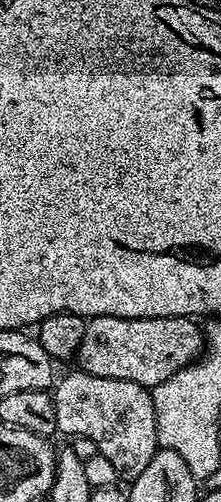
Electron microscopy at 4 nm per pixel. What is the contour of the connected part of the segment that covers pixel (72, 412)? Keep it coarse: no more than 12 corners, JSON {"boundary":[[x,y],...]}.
{"boundary":[[80,369],[51,391],[57,431],[118,476],[159,450],[150,388]]}

